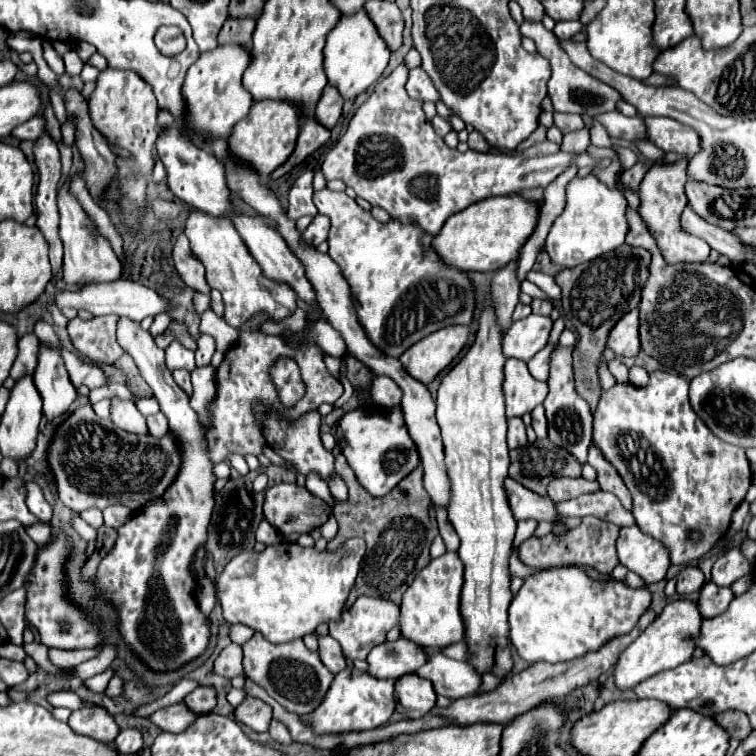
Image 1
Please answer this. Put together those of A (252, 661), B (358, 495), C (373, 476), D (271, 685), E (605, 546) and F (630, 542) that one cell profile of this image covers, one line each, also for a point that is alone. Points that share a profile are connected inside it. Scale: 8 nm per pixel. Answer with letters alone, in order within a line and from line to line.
A D
B
C
E
F

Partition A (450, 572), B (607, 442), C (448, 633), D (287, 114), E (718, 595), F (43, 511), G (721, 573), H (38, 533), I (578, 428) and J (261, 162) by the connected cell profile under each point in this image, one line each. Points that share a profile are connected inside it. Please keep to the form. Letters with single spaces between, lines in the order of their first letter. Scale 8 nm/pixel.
A C
B
D J
E
F
G
H
I

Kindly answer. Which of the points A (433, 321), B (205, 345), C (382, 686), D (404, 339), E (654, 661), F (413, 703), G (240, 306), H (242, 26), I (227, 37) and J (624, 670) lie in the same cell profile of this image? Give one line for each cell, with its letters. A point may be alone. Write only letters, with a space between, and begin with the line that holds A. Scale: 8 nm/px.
A D
B
C
E J
F
G
H I

